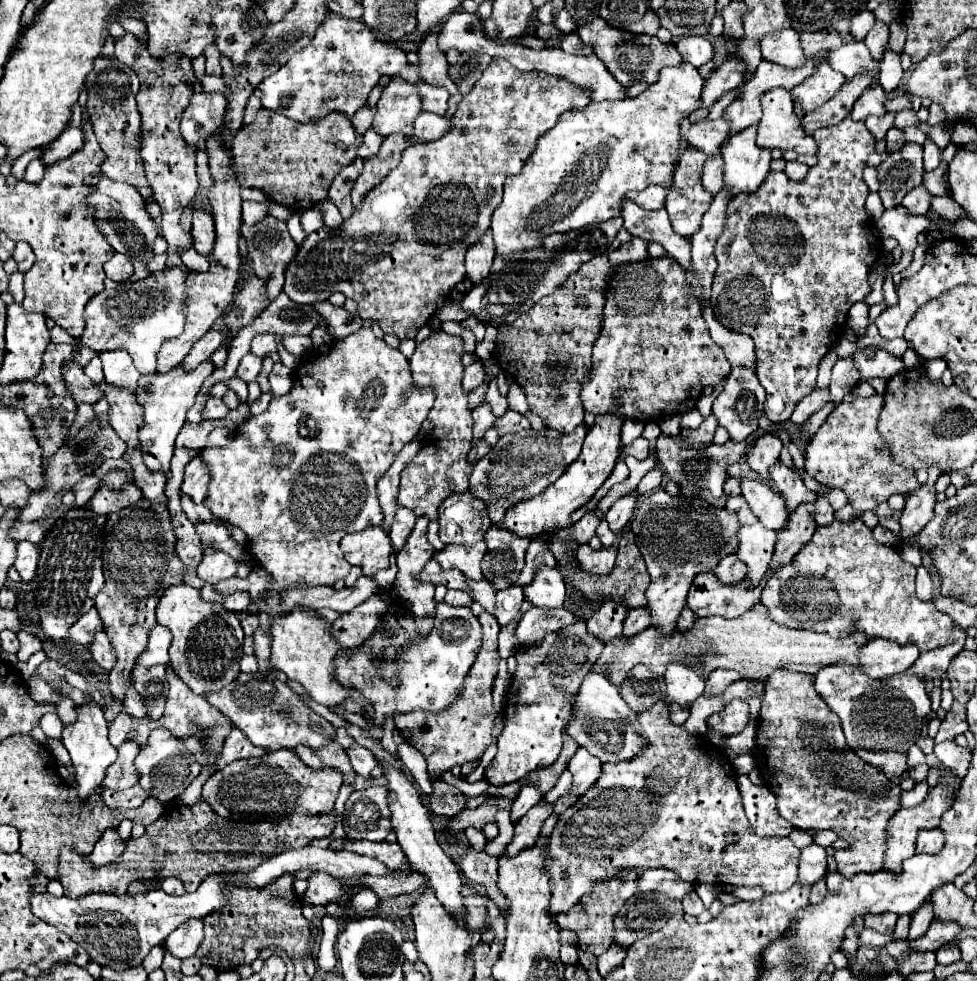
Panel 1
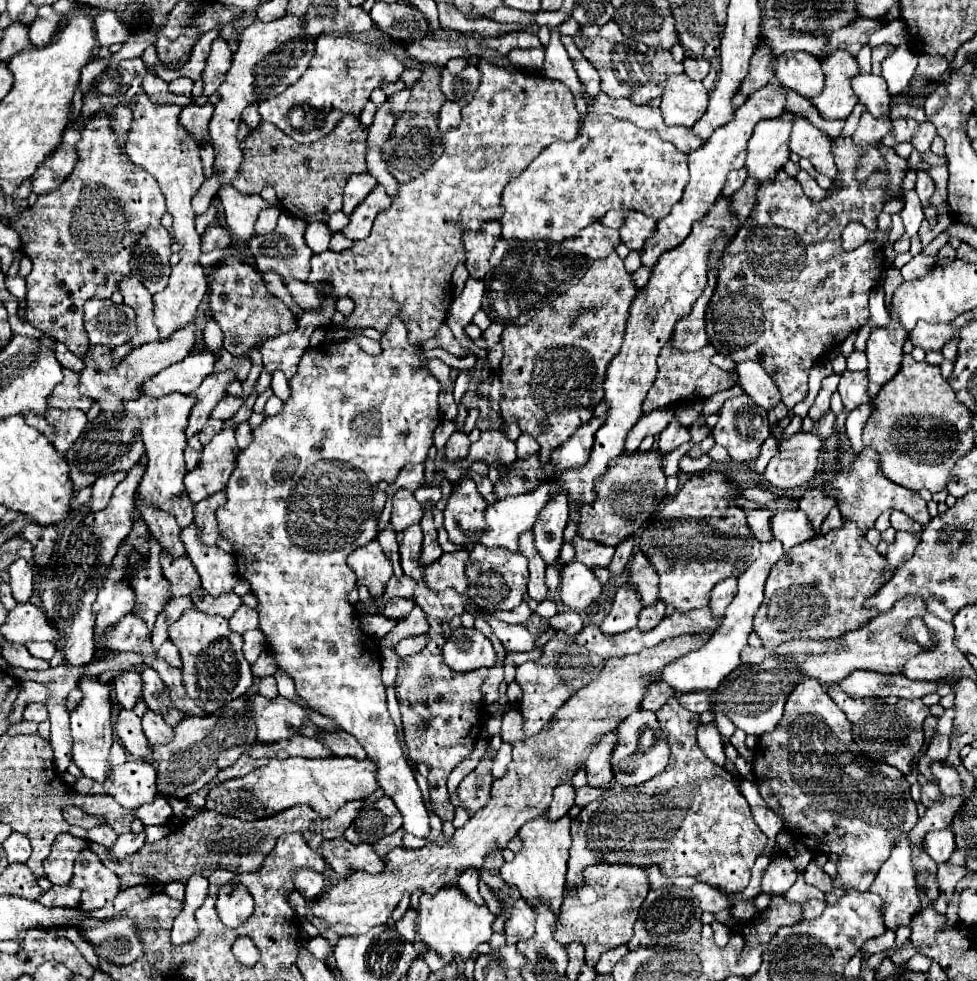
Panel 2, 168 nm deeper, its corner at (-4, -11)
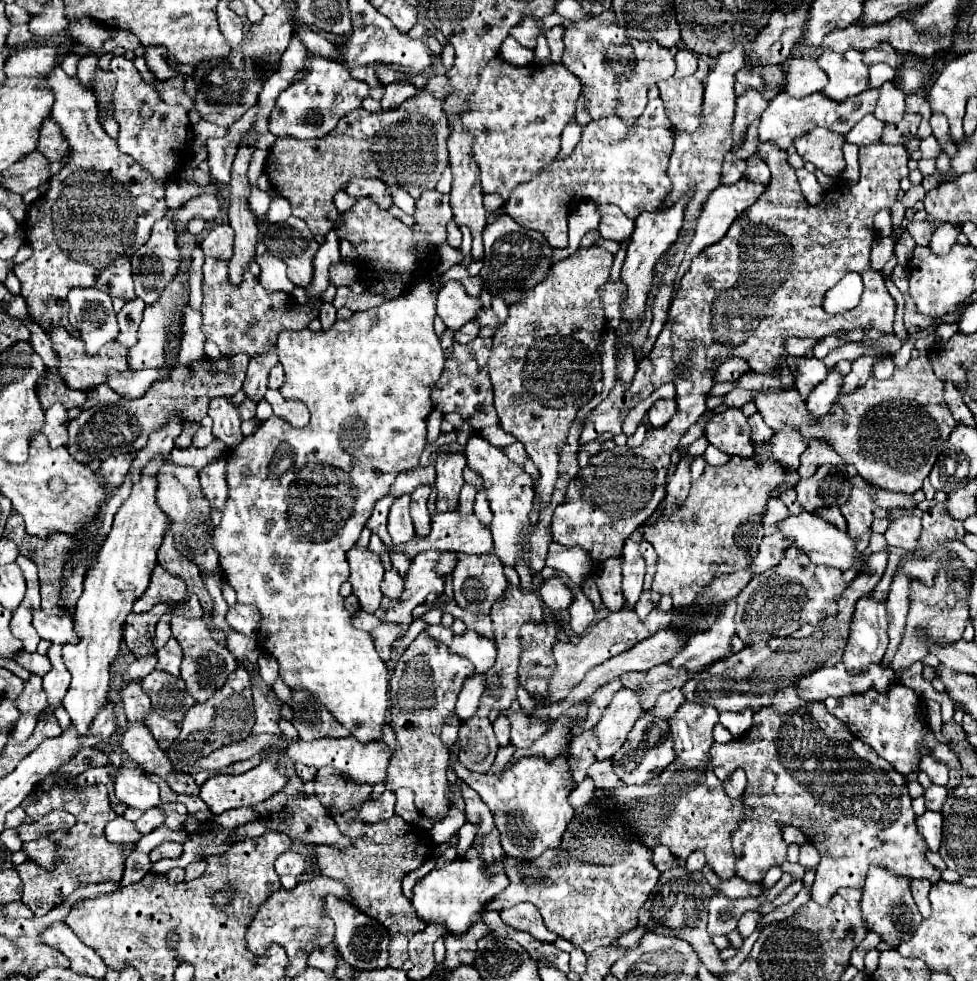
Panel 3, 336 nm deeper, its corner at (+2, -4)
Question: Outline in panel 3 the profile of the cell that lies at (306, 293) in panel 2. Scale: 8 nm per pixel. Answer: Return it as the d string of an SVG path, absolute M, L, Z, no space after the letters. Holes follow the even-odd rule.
M265 253L263 257L257 257L257 263L261 267L261 275L259 275L259 281L263 283L265 289L271 289L271 291L285 291L285 293L291 293L295 289L295 285L287 279L287 273L285 273L285 263L269 253Z

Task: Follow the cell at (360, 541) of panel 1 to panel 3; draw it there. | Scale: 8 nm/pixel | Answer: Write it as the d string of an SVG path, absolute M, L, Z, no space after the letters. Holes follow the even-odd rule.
M351 547L347 551L347 561L351 567L349 583L353 585L353 595L359 597L365 611L373 613L383 599L381 581L385 569L381 565L381 559L367 547Z

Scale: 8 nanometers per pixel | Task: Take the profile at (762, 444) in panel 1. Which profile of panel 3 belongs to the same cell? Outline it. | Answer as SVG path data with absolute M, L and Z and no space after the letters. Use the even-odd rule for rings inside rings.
M757 413L749 417L749 425L751 425L753 441L755 441L757 445L767 443L767 441L773 437L773 429L771 429L771 427L767 427L767 425L765 425L765 421L761 419L761 415L757 415Z

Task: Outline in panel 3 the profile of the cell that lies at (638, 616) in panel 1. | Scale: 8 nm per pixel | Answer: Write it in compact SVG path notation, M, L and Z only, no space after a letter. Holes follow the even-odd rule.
M643 593L641 597L639 597L639 601L637 601L637 605L635 605L635 613L641 617L641 619L645 619L657 605L659 605L659 599L661 599L661 595L659 593Z

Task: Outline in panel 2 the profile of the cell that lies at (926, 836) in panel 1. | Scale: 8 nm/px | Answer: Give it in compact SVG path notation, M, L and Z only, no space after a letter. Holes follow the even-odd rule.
M941 828L941 830L929 832L923 840L923 848L937 864L947 862L951 858L951 854L955 852L955 838L953 838L951 828Z

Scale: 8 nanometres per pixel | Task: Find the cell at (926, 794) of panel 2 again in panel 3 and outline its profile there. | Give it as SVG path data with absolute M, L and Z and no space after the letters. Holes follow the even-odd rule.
M931 785L929 789L925 789L925 807L929 811L941 811L945 799L947 799L947 789L941 785Z

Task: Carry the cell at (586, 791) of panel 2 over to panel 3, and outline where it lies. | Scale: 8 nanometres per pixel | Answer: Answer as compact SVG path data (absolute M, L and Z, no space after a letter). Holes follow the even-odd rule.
M595 761L589 769L587 769L587 777L595 783L597 789L615 789L617 785L621 785L621 781L617 779L617 775L611 769L611 761Z

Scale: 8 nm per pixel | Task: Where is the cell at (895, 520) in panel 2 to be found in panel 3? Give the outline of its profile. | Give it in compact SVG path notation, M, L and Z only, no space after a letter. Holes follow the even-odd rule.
M901 515L897 519L889 519L889 529L885 531L885 539L891 547L913 549L917 545L921 533L921 519L917 515Z

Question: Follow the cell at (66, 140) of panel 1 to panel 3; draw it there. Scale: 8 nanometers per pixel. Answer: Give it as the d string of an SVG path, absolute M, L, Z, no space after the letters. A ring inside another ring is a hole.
M33 151L33 155L21 159L21 163L15 163L5 173L3 187L7 187L13 193L23 195L29 189L45 185L49 179L51 179L49 159L45 159L45 155L41 155L39 151Z

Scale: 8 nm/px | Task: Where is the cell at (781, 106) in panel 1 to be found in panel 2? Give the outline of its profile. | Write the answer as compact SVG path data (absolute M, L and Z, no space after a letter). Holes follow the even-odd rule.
M795 118L793 122L793 132L789 138L789 150L799 154L801 158L811 160L811 164L817 168L817 172L825 174L827 178L835 178L837 174L837 166L833 162L833 154L831 154L831 138L827 138L827 134L823 134L819 128L811 126L811 122L807 122L807 118Z

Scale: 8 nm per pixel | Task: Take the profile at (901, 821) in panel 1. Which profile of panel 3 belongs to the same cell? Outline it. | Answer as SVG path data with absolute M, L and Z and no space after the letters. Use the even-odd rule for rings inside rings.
M871 865L867 871L861 899L861 913L863 919L867 921L867 929L877 931L881 939L891 943L893 947L899 947L899 943L903 939L909 939L909 935L913 935L913 931L921 925L921 913L909 891L909 881L905 877L893 875L887 867L881 865Z

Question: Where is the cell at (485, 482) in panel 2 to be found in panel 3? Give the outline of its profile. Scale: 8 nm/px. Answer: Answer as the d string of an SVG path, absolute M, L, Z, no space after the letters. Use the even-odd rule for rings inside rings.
M465 483L461 489L461 497L459 497L459 511L473 511L475 495L477 495L477 487Z

